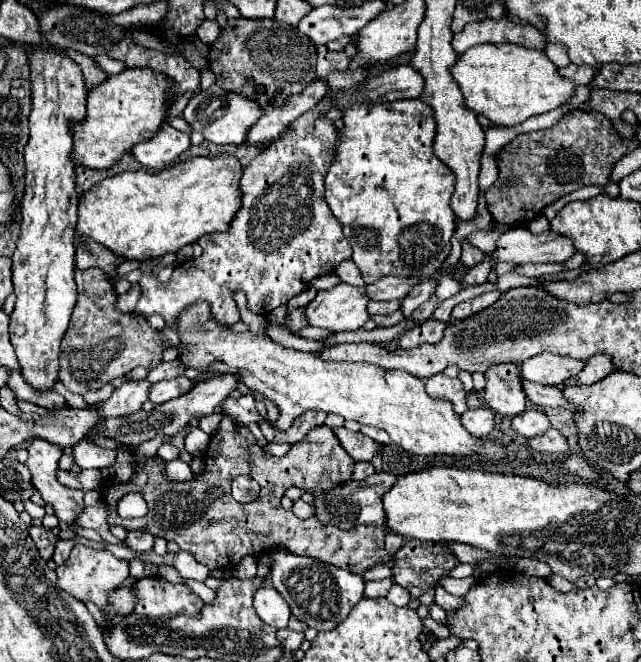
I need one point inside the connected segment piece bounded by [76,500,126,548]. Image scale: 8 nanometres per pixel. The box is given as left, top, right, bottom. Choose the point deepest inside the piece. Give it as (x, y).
(95, 517)

